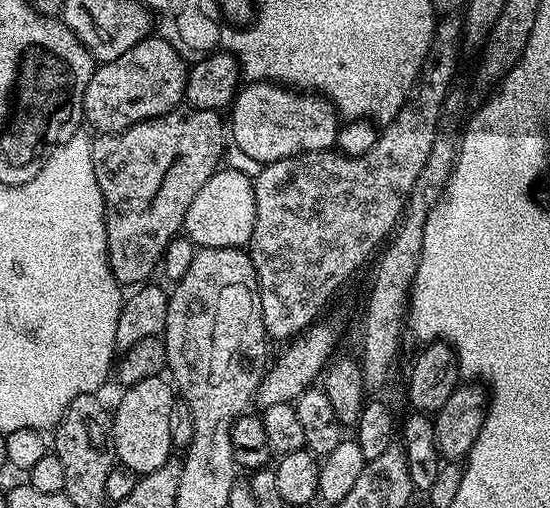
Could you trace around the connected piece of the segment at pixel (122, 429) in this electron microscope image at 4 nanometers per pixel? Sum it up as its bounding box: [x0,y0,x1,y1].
[111,376,177,475]

